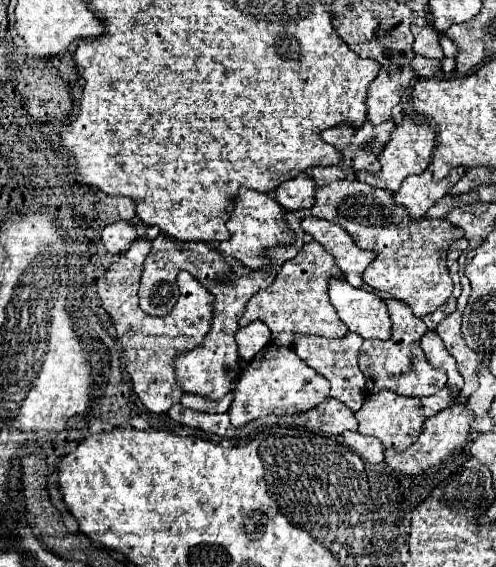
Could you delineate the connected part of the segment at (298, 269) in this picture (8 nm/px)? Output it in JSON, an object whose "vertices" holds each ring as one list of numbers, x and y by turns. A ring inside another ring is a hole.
{"vertices":[[315,240,303,244,297,256,281,266,275,282,267,290,261,290,249,298,245,314,241,316,241,326,249,326,251,322,261,320,269,326,273,338,271,344,275,346,293,346,297,334,343,338,349,330,327,298,331,278,345,278,333,256]]}

